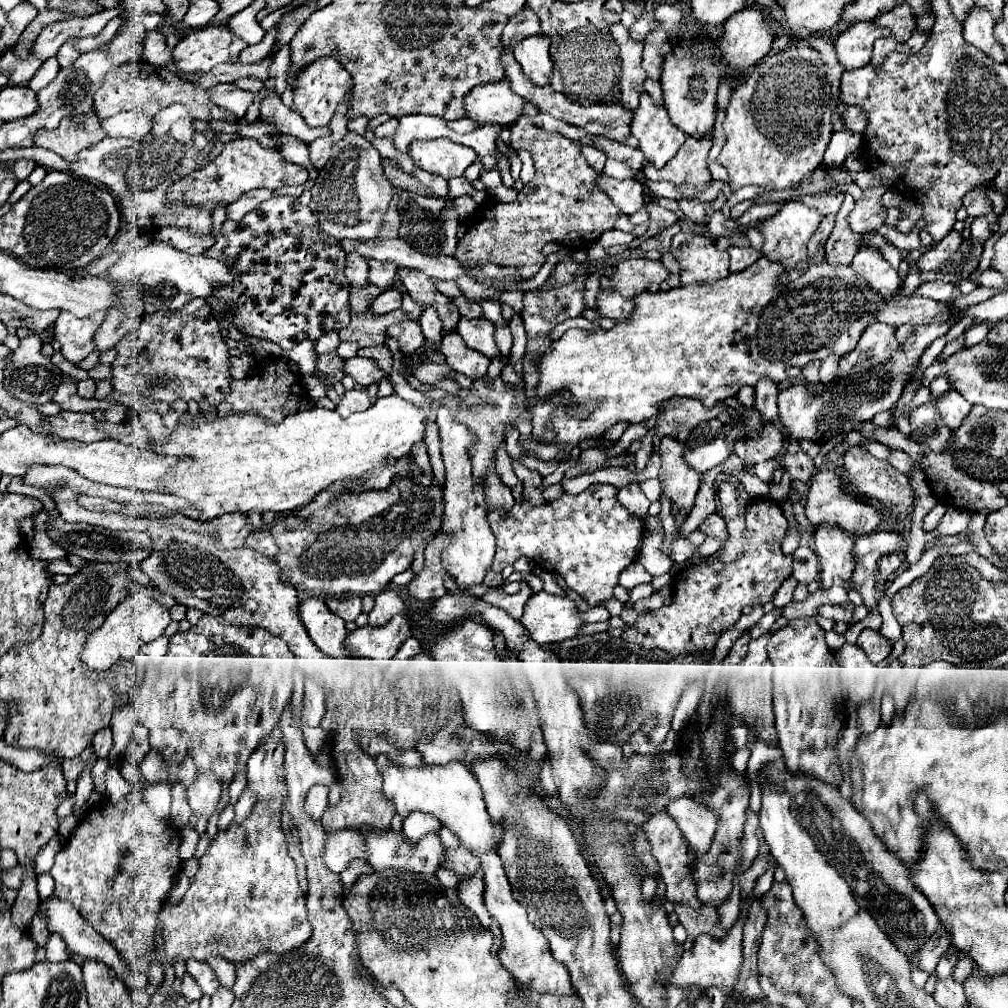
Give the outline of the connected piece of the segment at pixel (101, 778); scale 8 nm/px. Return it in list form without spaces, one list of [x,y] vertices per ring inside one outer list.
[[[98,759],[96,765],[92,767],[94,787],[96,787],[96,791],[100,791],[100,793],[104,793],[104,789],[106,789],[106,769],[108,769],[108,759]]]

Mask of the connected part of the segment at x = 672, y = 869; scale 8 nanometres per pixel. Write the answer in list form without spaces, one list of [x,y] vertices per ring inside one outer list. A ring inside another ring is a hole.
[[[664,811],[656,813],[642,825],[646,839],[652,845],[652,855],[658,861],[660,867],[660,877],[666,883],[666,899],[670,903],[686,903],[692,907],[702,907],[702,903],[696,897],[696,887],[692,883],[690,877],[690,863],[694,861],[694,853],[688,847],[688,843],[684,843],[684,835],[680,835],[680,829],[676,823],[672,823],[672,819],[668,819],[668,815],[664,815]]]

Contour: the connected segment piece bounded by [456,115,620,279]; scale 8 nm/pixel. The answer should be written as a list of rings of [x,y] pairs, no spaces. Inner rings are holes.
[[[522,115],[512,125],[510,145],[530,151],[536,167],[532,183],[524,185],[514,203],[488,203],[486,209],[478,209],[472,217],[472,227],[458,243],[456,259],[490,261],[500,267],[514,267],[524,279],[534,277],[544,265],[542,247],[546,243],[558,243],[570,251],[578,251],[598,241],[598,237],[614,229],[618,219],[618,207],[596,191],[598,173],[582,156],[581,147],[560,133],[546,131],[532,123],[532,117]]]

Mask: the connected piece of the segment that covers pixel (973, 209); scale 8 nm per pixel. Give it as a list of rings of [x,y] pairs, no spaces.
[[[976,185],[966,193],[964,207],[966,207],[970,217],[982,217],[982,215],[988,215],[988,213],[994,211],[992,203],[990,203],[990,199],[986,195],[988,189],[990,189],[990,185]]]

